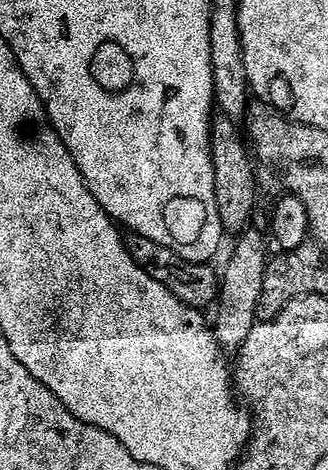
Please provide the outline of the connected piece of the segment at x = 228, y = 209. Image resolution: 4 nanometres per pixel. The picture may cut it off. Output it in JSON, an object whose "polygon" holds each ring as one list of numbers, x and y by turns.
{"polygon":[[217,116,209,123,209,151,211,152,211,162,213,171,215,172,215,208,219,212,219,220,221,221,222,231,241,232,250,225,249,217,253,214,253,205,257,202,257,174,253,171,255,167,255,158,251,153,250,147,247,145,246,139,243,137,238,123,234,119,224,116]]}

